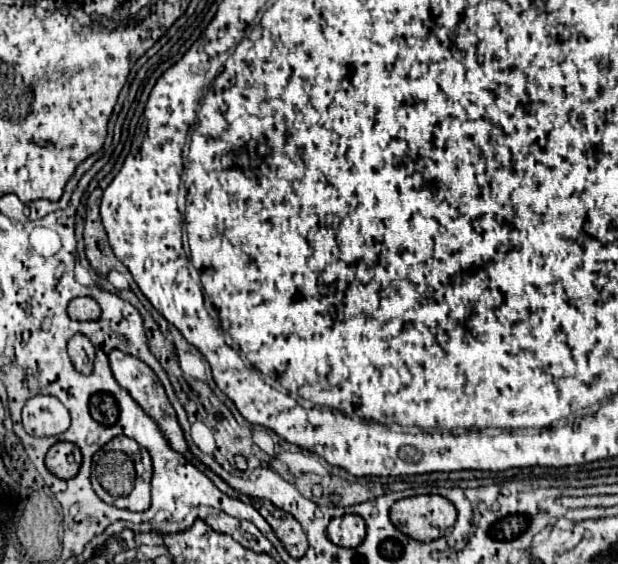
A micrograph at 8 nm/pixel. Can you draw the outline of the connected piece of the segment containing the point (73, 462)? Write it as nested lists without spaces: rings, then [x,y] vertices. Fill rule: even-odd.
[[[65,441],[55,443],[45,455],[45,467],[61,479],[75,477],[79,467],[81,467],[79,447],[73,445],[73,443],[65,443]]]

